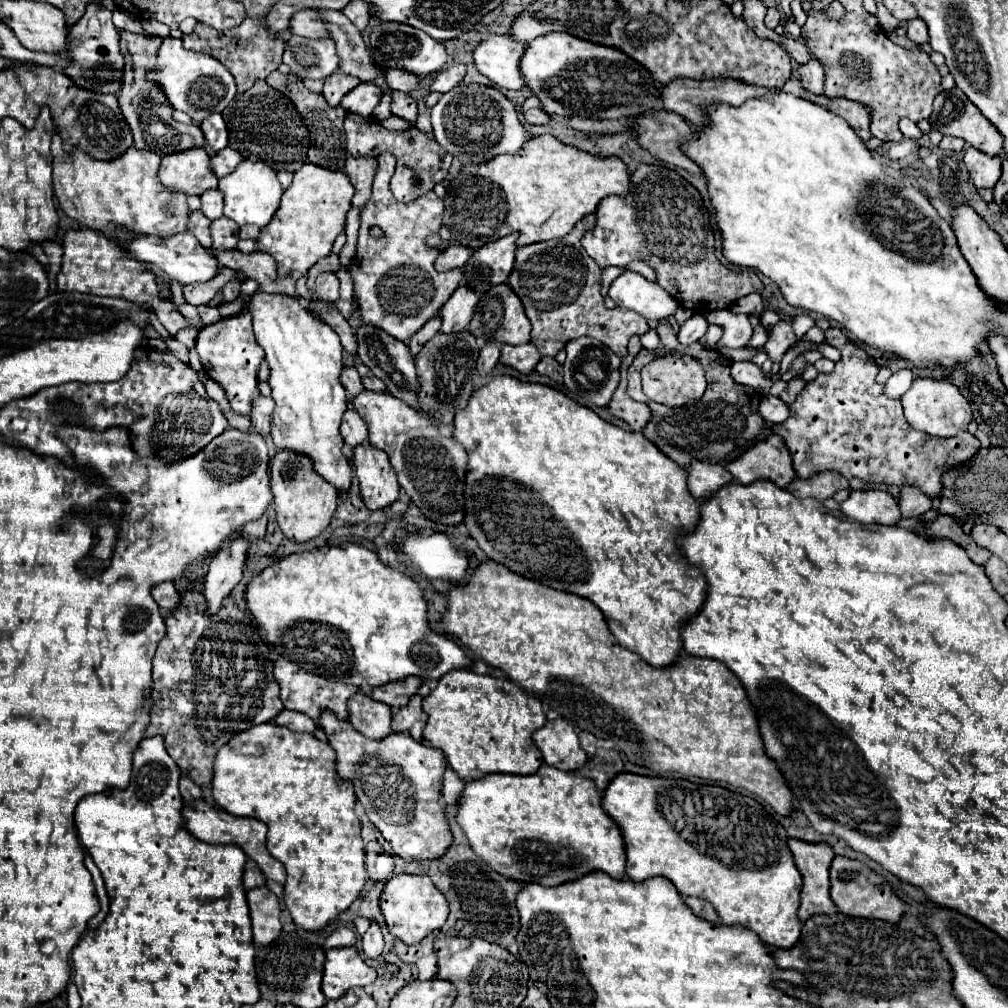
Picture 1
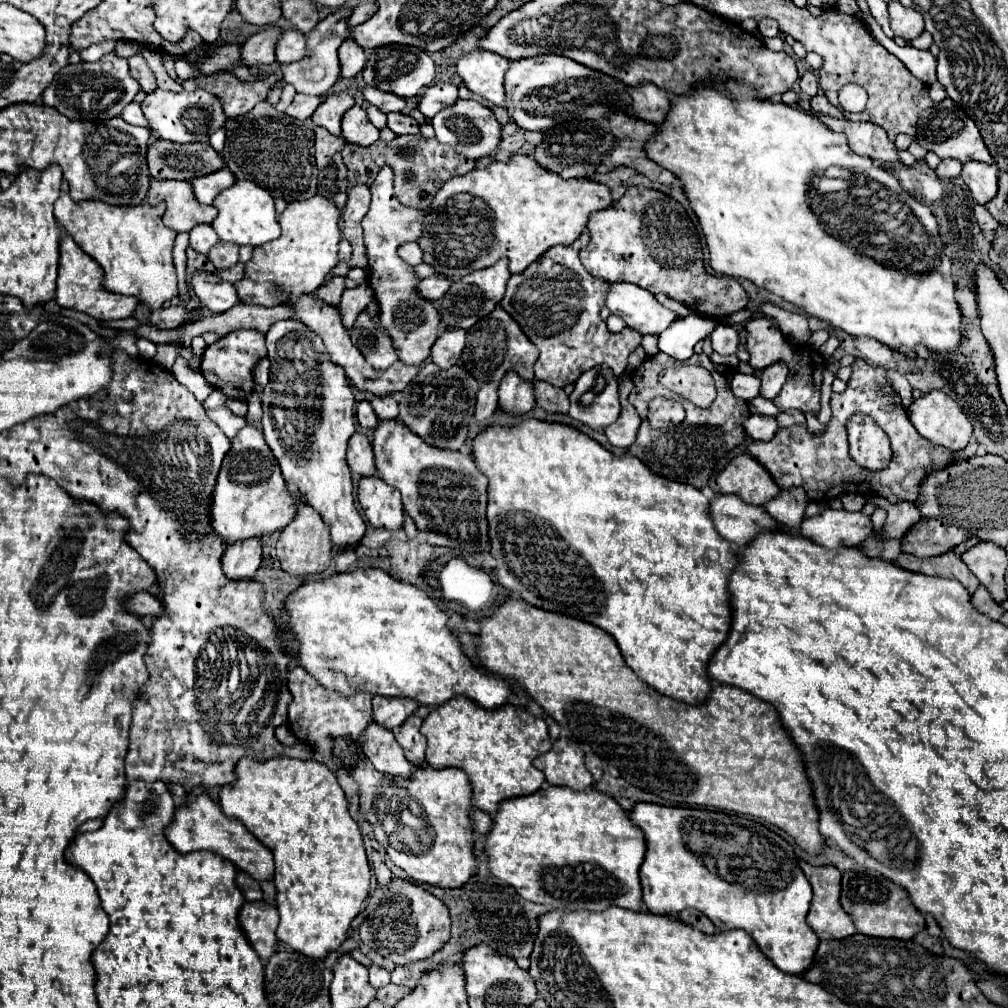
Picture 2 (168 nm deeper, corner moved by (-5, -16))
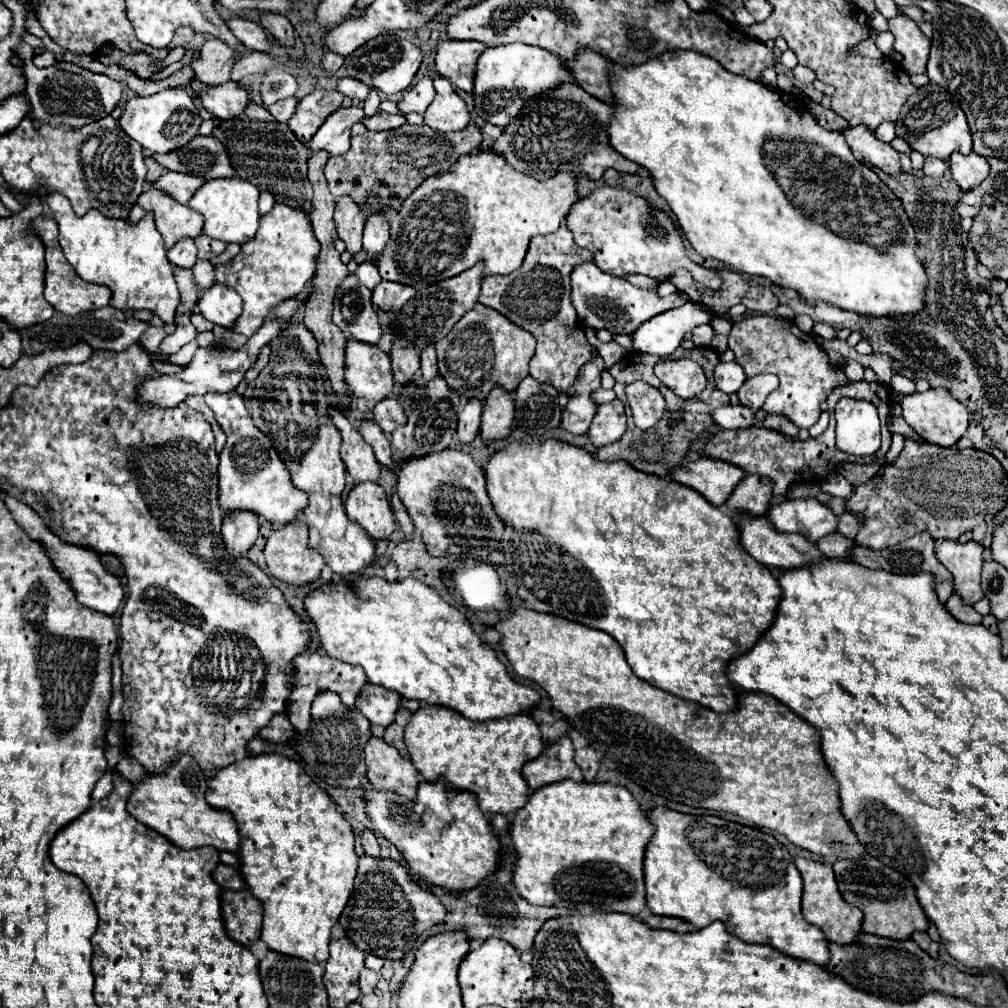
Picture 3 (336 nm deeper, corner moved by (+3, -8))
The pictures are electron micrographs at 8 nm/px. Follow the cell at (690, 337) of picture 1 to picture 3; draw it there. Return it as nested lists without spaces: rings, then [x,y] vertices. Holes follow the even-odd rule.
[[[686,302],[680,308],[672,308],[644,322],[636,334],[632,334],[634,350],[668,358],[676,348],[680,348],[682,340],[692,334],[694,328],[708,324],[710,320],[712,314],[702,304]]]

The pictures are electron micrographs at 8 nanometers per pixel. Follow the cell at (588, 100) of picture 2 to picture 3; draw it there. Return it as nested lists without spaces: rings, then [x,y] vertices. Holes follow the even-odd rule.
[[[504,44],[486,48],[476,68],[474,110],[490,124],[508,126],[530,98],[552,92],[566,82],[574,82],[574,76],[568,70],[566,62],[552,52],[546,52],[544,48],[528,44]]]

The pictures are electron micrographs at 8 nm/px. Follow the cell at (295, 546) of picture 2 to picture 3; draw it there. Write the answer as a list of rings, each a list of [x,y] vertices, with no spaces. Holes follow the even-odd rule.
[[[300,518],[288,522],[286,526],[282,526],[280,530],[274,530],[270,534],[266,548],[264,548],[264,556],[266,556],[268,572],[272,576],[276,576],[278,580],[284,580],[288,584],[296,584],[296,586],[306,584],[306,582],[314,582],[320,576],[320,570],[324,566],[324,558],[308,546],[306,522],[300,520]]]

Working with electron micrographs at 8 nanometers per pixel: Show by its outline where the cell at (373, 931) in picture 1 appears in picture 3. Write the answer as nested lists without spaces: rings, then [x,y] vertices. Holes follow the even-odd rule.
[[[364,968],[360,972],[360,990],[362,990],[362,994],[368,994],[368,992],[376,990],[376,984],[380,982],[380,978],[382,978],[380,972],[370,970],[370,968]]]

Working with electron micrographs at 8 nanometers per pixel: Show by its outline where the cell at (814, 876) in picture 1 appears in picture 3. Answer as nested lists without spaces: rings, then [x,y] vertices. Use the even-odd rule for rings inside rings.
[[[796,858],[796,868],[800,870],[802,880],[804,880],[804,896],[802,896],[804,920],[818,926],[830,942],[836,942],[836,944],[854,942],[858,932],[860,932],[862,912],[842,900],[842,896],[840,896],[840,892],[836,888],[832,866],[824,864],[824,862],[806,860],[806,858]]]

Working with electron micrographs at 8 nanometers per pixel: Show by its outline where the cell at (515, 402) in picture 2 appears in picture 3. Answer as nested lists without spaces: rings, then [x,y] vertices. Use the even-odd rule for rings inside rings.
[[[496,386],[488,400],[484,400],[482,410],[482,438],[484,440],[500,440],[510,434],[510,426],[514,420],[514,394]]]

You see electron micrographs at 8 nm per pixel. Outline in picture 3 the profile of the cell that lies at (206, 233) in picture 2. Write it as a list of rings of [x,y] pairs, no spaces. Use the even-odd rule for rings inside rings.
[[[184,238],[184,240],[176,242],[172,246],[172,250],[168,250],[168,260],[182,268],[192,268],[196,258],[198,258],[198,252],[196,252],[194,238]]]

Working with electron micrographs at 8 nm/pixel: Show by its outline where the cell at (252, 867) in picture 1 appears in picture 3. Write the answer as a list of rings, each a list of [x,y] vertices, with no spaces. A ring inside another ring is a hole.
[[[220,864],[220,866],[216,868],[214,876],[216,876],[216,882],[218,882],[224,890],[242,890],[242,888],[246,886],[242,874],[240,874],[236,868],[228,866],[228,864]]]

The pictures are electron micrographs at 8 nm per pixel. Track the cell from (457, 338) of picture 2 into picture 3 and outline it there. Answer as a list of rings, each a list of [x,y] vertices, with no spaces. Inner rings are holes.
[[[430,344],[430,346],[426,346],[424,350],[422,350],[422,376],[428,380],[428,378],[432,378],[432,376],[436,376],[438,374],[438,360],[436,360],[436,348],[434,348],[434,344]]]

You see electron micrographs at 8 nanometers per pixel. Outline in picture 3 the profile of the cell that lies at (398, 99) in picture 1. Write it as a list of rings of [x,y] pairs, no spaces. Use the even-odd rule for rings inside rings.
[[[378,112],[372,118],[364,118],[364,124],[368,130],[380,132],[380,130],[392,130],[398,128],[402,124],[406,124],[406,118],[402,114],[386,114],[386,112]]]

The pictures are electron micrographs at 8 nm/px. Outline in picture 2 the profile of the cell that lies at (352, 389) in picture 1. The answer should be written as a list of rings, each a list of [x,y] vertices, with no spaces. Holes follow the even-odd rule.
[[[366,400],[356,404],[356,418],[358,418],[358,422],[360,422],[360,426],[362,426],[364,430],[374,430],[376,424],[378,424],[376,414],[372,412],[372,406],[370,406]]]

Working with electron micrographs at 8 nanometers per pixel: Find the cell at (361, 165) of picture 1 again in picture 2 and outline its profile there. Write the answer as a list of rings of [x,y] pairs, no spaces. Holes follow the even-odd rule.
[[[354,186],[348,192],[348,202],[342,210],[342,222],[344,222],[342,234],[352,244],[352,260],[348,264],[340,264],[338,268],[334,268],[336,276],[344,276],[348,268],[365,268],[368,265],[361,226],[362,218],[368,212],[368,206],[370,206],[370,188],[368,186]]]

